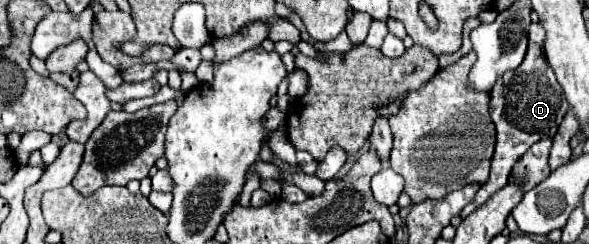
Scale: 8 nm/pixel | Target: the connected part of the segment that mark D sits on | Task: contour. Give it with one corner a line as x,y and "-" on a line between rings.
531,24
529,28
529,48
527,56
521,62
521,66
505,76
501,76
503,88
501,88
501,100
499,100
499,88
493,86
491,90
491,102
489,102
489,112
491,118
497,126
497,146
495,154
491,160
491,176
489,180
479,188
475,196
475,204
481,206
485,204
491,194
501,190
507,184
507,178
513,170
513,164
541,138
551,138
563,116
567,114
567,100
563,96
563,90
553,74
553,70
545,62
545,52
543,52
543,42
545,42
545,30
541,24

